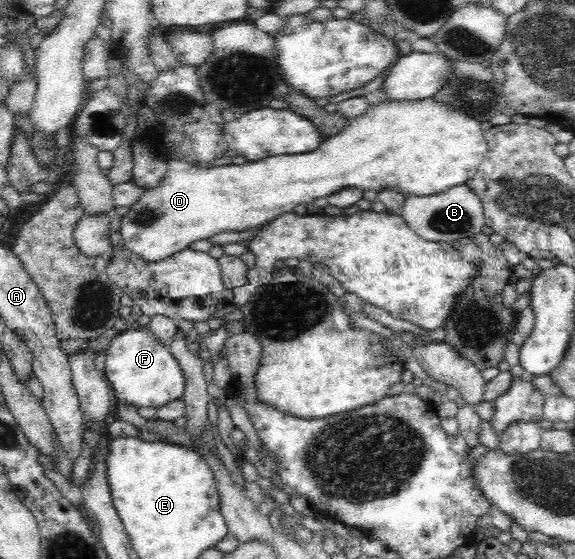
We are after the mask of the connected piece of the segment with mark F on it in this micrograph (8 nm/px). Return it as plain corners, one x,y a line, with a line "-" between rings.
135,329
119,332
106,351
105,380
112,386
116,401
134,407
164,406
170,401
182,399
186,379
184,373
167,348
152,332

